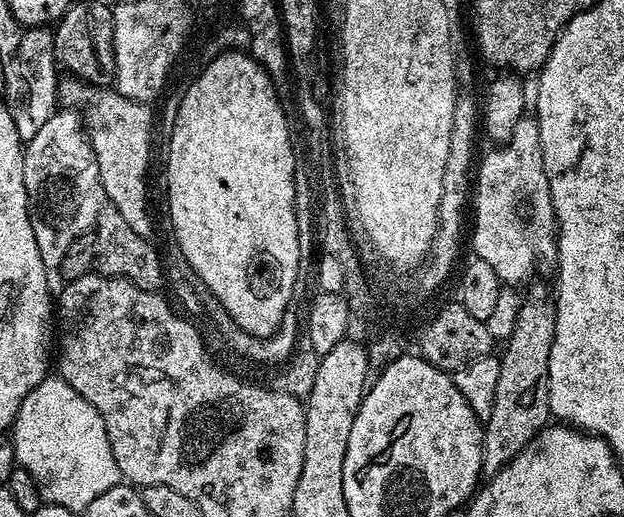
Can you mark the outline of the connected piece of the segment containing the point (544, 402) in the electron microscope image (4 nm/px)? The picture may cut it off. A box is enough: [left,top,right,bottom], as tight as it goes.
[482,298,555,476]

